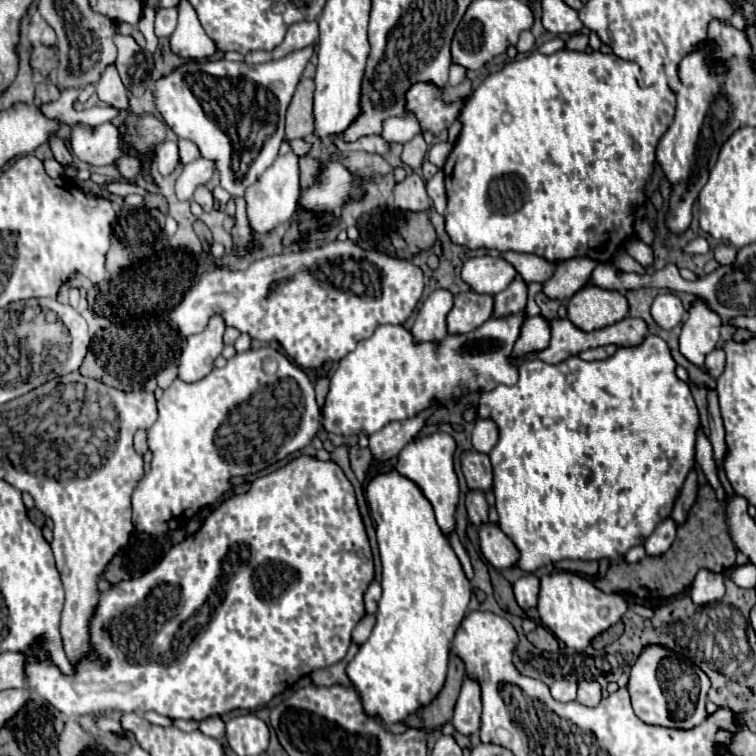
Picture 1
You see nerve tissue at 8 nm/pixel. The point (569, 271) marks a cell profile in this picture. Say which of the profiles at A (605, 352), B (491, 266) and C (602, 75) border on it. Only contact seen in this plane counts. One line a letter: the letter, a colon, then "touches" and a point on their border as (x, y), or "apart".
A: apart
B: apart
C: touches (579, 256)

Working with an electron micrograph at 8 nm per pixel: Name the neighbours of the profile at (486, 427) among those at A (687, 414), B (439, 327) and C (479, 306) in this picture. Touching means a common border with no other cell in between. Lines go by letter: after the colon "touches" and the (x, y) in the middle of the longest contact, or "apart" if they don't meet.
A: touches (497, 429)
B: apart
C: apart

